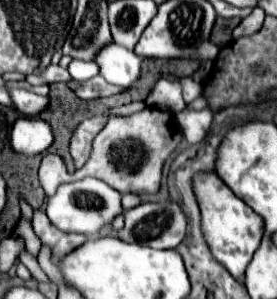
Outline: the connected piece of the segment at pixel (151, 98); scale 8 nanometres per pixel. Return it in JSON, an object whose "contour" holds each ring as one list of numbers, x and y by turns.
{"contour":[[160,79,160,83,156,83,156,87,152,89,152,95,148,95,146,105,164,107,172,113,178,113,186,107,186,103,178,103,178,99,182,99,182,85,178,81]]}

